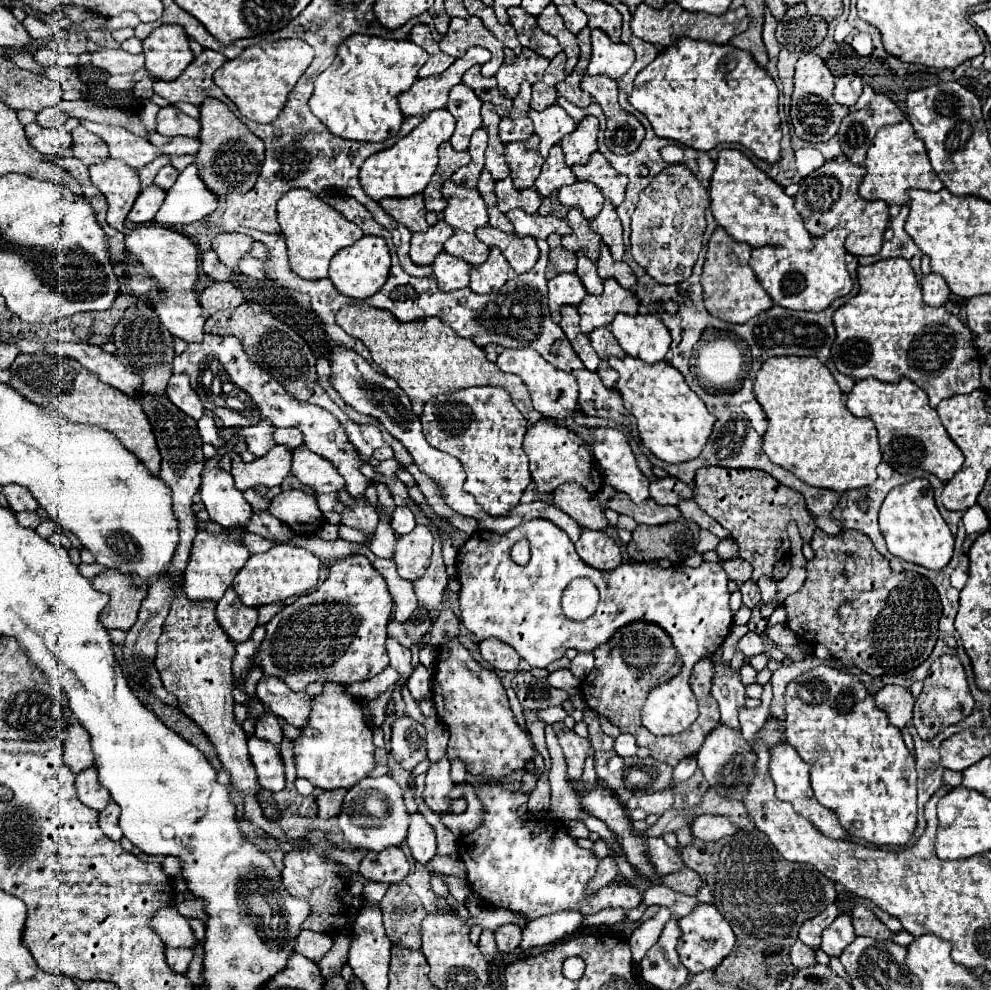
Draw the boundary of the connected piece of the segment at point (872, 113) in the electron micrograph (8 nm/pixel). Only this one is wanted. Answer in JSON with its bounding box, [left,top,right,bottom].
[837,94,907,166]

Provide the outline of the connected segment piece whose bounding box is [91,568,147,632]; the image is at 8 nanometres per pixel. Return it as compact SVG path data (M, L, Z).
M111 568L95 576L91 584L97 592L103 592L109 596L107 606L99 614L101 624L105 628L119 628L127 632L137 620L139 606L147 596L147 584L135 586L131 584L131 578Z

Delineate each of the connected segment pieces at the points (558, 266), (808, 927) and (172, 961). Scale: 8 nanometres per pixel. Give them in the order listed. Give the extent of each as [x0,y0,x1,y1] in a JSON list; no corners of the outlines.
[[547,234,577,278],[799,904,839,948],[165,948,193,974]]

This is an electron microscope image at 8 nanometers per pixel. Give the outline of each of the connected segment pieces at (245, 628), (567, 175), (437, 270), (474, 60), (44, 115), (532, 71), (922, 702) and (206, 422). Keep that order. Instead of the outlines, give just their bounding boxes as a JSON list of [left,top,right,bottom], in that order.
[[217,588,257,644],[535,146,577,196],[431,252,471,292],[399,46,491,116],[37,106,69,128],[495,48,549,98],[911,654,975,742],[197,416,223,450]]

